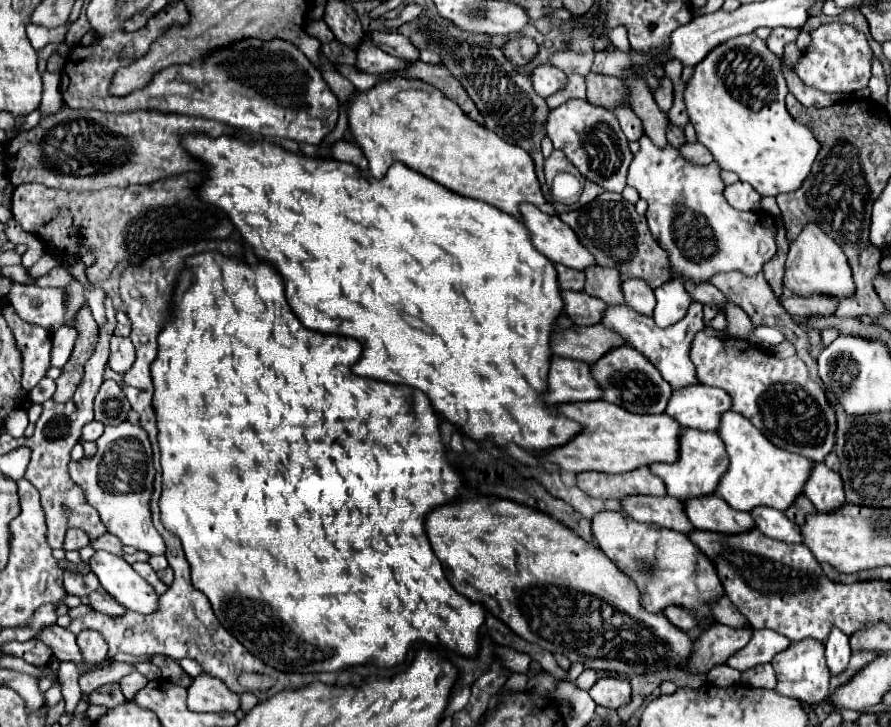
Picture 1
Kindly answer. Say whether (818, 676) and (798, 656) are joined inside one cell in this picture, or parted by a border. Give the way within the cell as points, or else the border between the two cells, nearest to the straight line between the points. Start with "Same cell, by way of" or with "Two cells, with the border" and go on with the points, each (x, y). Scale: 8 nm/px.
Same cell, by way of (811, 663)

